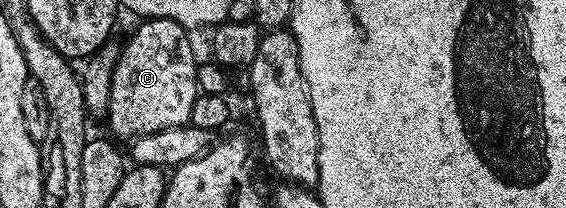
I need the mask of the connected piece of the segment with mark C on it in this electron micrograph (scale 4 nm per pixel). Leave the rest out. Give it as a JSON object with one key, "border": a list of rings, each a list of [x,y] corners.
{"border":[[[145,19],[133,31],[133,36],[120,48],[117,63],[111,77],[111,95],[107,122],[117,135],[132,141],[139,135],[155,133],[159,129],[183,127],[189,123],[191,105],[195,105],[199,94],[197,89],[197,69],[199,59],[193,56],[190,32],[170,19]]]}

